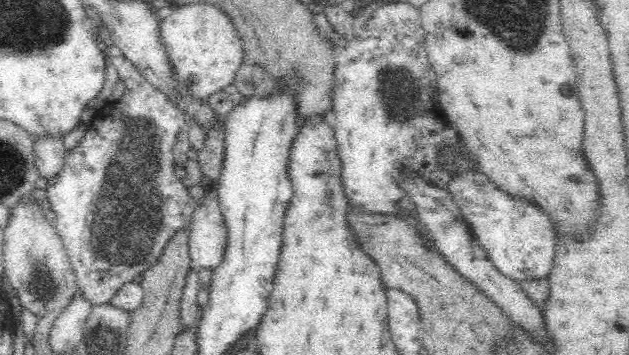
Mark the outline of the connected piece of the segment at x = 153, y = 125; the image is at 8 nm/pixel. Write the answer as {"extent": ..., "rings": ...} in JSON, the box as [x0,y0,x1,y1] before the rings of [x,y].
{"extent":[47,55,198,308],"rings":[[[122,55],[112,58],[114,71],[126,84],[122,99],[107,103],[97,111],[94,123],[75,153],[66,154],[64,170],[47,184],[47,199],[54,212],[51,225],[63,242],[77,290],[77,295],[91,308],[109,304],[126,283],[140,278],[160,256],[168,239],[190,220],[198,201],[190,196],[188,186],[176,177],[173,148],[178,134],[187,128],[187,114],[181,104],[154,87]]]}

